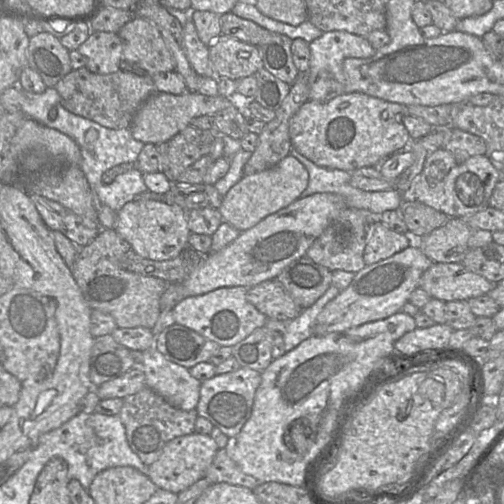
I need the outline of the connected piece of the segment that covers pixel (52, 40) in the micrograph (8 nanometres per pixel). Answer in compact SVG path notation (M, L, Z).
M45 31L29 38L27 59L46 87L54 87L72 70L69 50L59 38Z

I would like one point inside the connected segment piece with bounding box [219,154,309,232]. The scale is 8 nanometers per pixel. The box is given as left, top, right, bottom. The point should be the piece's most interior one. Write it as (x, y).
(254, 197)

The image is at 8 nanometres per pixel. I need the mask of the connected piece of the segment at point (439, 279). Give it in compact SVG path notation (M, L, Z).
M433 263L421 276L419 287L431 298L451 301L468 301L470 298L487 295L495 284L485 277L468 270L462 263Z

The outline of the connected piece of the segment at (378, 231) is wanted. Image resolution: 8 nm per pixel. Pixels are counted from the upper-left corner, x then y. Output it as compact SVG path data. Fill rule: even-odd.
M378 219L365 246L363 260L366 265L375 264L403 251L413 243L414 239L410 234L397 233Z

